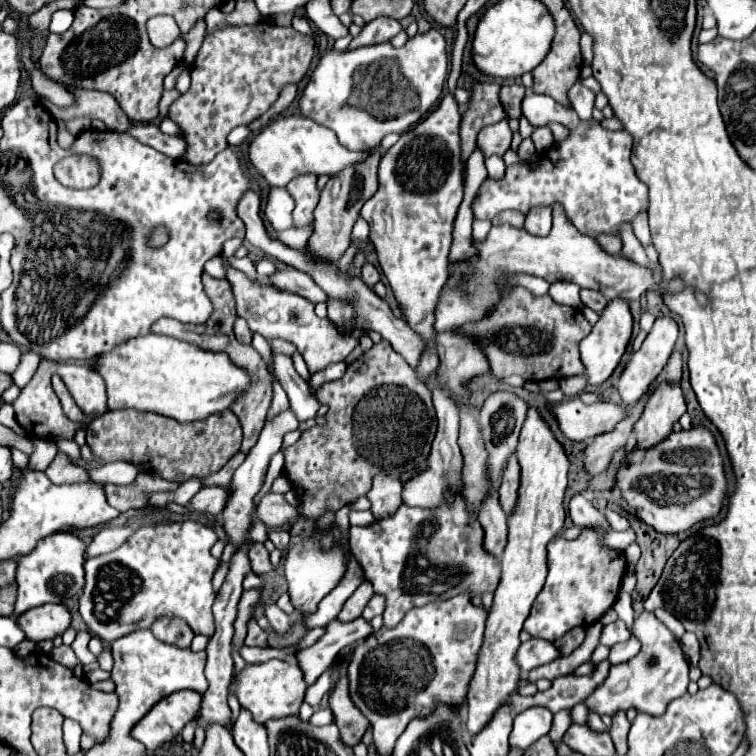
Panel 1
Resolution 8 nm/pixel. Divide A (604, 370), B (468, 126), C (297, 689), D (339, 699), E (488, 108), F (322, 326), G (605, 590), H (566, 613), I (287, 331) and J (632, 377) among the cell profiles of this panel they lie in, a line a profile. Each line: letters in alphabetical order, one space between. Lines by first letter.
A
B E
C
D
F I
G H
J

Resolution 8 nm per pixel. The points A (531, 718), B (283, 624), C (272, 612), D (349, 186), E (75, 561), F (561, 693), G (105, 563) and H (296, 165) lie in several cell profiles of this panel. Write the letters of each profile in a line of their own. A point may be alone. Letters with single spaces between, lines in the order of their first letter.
A
B C
D
E
F
G
H

